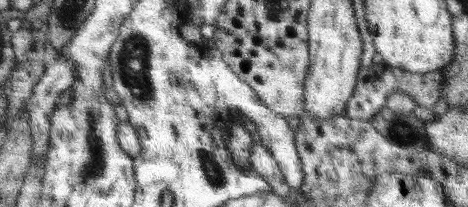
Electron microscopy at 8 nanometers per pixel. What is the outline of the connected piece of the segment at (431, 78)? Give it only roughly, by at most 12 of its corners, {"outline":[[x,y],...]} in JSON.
{"outline":[[385,62],[363,67],[344,115],[369,122],[390,95],[434,110],[441,70],[419,74]]}

